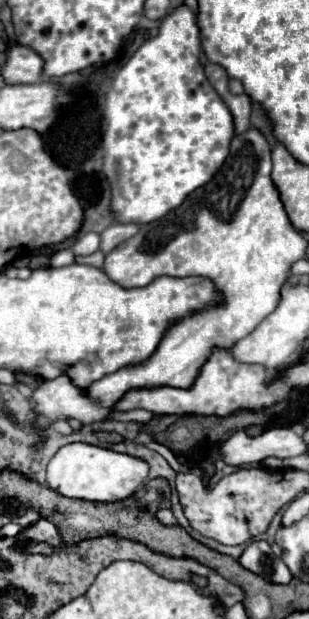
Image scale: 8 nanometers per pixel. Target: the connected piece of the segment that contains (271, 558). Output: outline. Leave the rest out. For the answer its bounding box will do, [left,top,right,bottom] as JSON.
[240,540,292,584]

